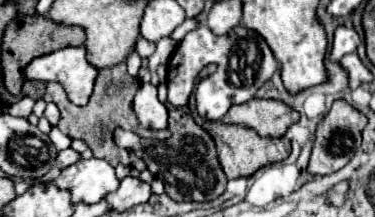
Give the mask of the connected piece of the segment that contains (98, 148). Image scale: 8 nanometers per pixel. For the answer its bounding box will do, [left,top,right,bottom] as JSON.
[43,62,153,172]

